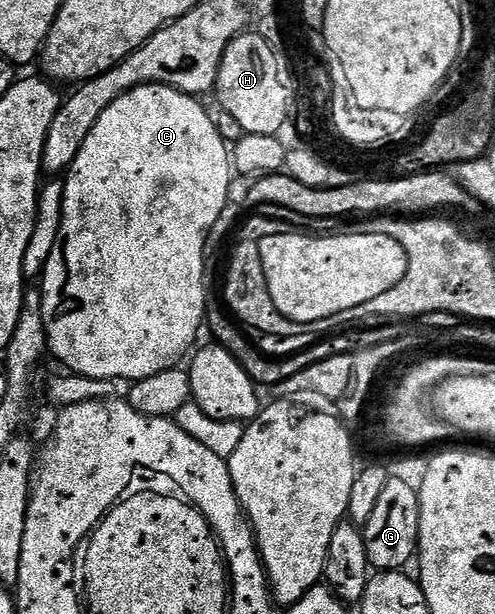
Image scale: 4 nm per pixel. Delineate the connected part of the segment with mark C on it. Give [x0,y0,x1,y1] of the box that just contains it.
[40,85,232,383]

